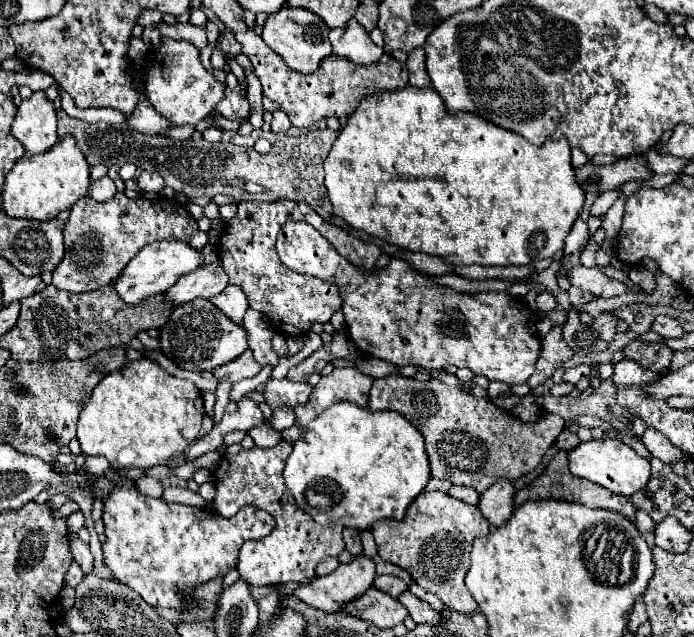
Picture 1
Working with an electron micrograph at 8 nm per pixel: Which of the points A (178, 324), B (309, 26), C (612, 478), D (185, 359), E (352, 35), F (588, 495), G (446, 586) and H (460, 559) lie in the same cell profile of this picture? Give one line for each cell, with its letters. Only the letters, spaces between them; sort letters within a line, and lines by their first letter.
A D
B
C
E
F
G H

